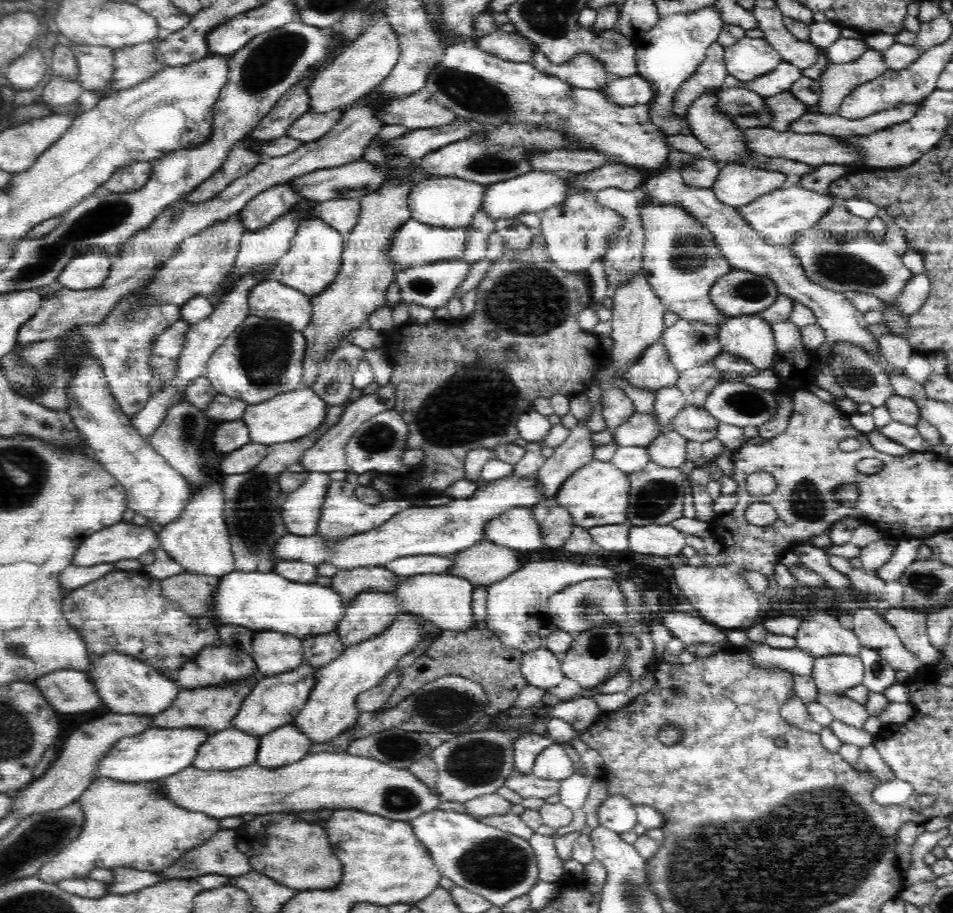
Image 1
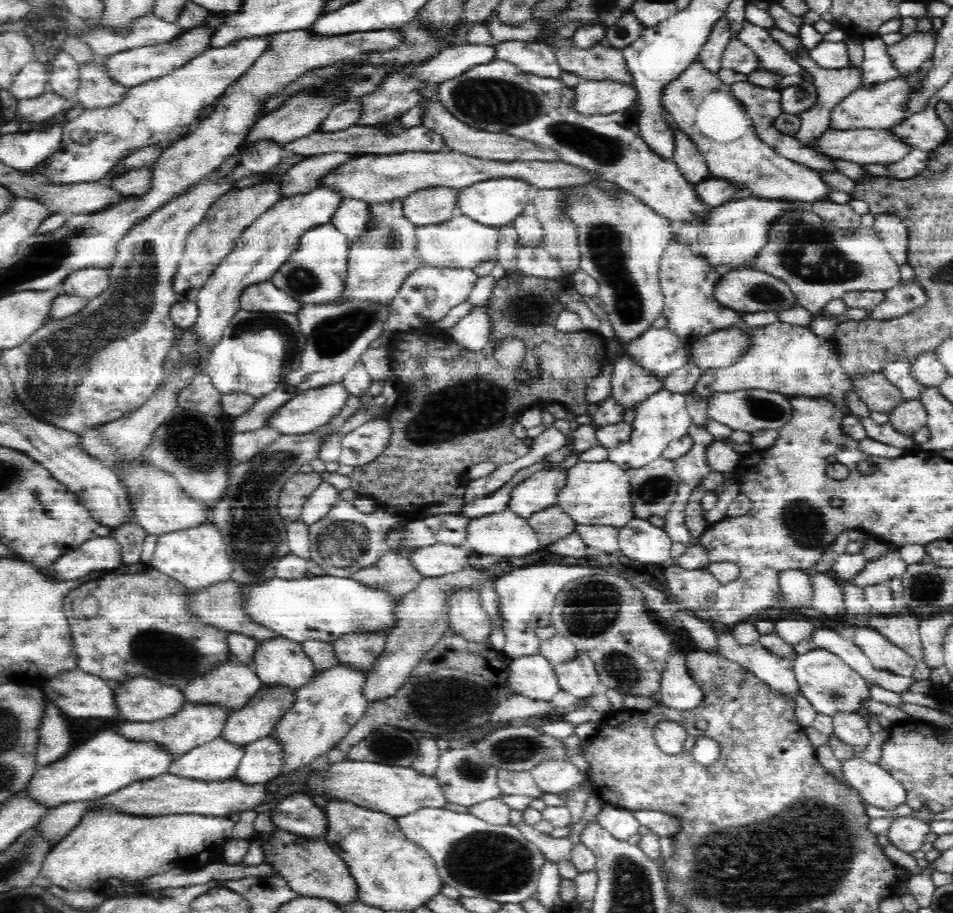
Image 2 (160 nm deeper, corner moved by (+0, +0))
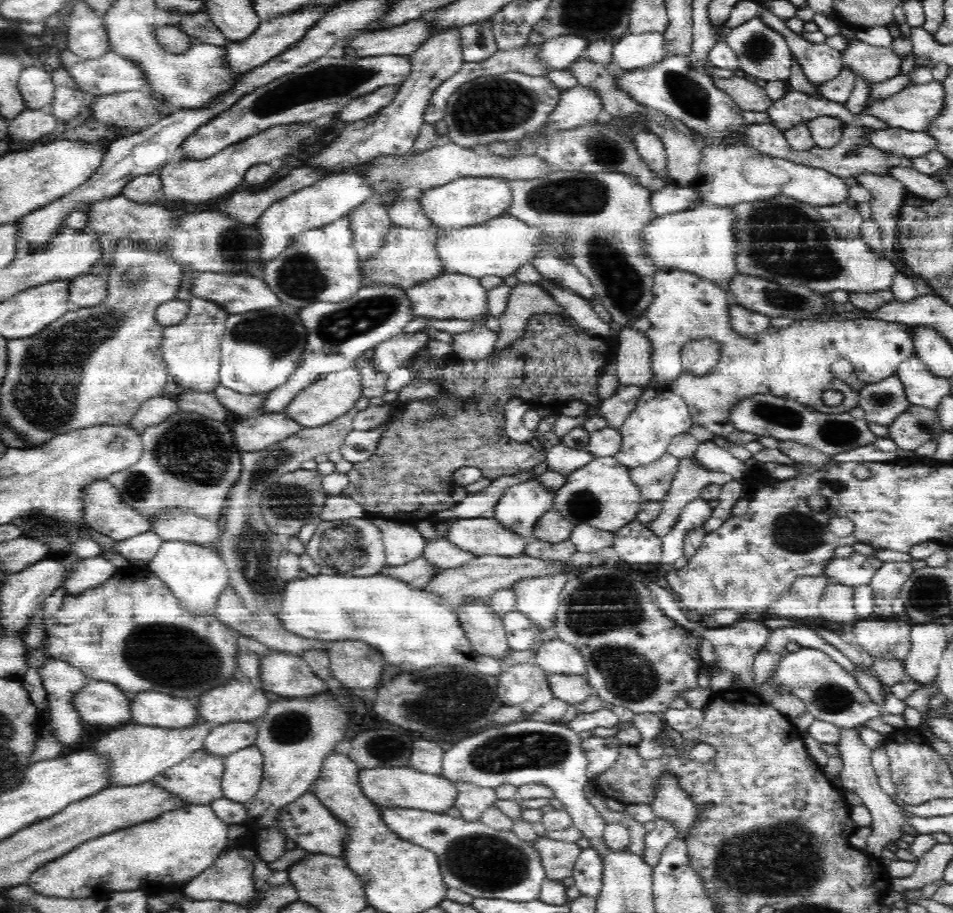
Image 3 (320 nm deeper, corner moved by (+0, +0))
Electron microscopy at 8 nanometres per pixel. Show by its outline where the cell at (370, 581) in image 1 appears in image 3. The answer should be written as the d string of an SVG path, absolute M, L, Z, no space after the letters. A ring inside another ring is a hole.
M422 554L400 566L385 566L378 573L402 580L402 582L410 584L410 587L424 589L426 584L440 571L440 568L430 565L428 559Z

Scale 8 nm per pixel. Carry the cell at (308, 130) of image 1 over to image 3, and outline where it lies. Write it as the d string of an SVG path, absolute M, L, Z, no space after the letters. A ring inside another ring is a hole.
M398 85L381 86L370 92L370 94L365 94L360 98L356 98L356 100L352 100L337 115L340 120L349 122L349 124L372 116L387 104L390 104L391 100L394 100L398 89Z

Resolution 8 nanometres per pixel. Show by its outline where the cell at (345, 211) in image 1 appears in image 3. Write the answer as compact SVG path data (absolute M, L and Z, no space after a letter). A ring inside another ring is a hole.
M374 195L346 215L352 229L352 244L361 261L367 260L368 256L382 248L392 225L388 208L380 206L378 199L379 196Z

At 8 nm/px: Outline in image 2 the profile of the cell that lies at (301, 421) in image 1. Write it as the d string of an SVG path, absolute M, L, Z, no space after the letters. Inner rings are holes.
M342 383L299 393L282 404L282 408L268 418L266 426L280 431L282 435L314 432L338 416L350 396Z

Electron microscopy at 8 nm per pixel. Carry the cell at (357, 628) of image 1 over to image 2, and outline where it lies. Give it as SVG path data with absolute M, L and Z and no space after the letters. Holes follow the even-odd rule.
M388 630L378 632L348 632L333 642L336 660L350 668L365 668L368 672L386 648Z

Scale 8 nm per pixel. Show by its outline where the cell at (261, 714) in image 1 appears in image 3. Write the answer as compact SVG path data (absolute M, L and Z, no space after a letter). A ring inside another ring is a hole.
M230 721L215 725L206 736L203 748L214 756L226 756L255 744L258 722Z

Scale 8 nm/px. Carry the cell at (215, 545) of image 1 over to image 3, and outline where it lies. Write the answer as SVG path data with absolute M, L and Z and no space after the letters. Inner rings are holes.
M163 541L156 556L148 562L148 570L165 582L174 597L190 612L214 615L219 597L229 586L229 568L218 549L212 545L194 544L193 541Z

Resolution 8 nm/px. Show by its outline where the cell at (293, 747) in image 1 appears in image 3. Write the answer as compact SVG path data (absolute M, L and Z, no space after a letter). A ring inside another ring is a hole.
M255 744L226 755L221 780L223 797L243 804L250 801L260 790L262 761L263 755Z

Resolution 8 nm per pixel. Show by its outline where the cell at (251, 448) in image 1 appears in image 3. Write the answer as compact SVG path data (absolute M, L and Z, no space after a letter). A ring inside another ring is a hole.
M285 411L240 418L233 429L234 445L240 452L258 452L300 432L302 426Z

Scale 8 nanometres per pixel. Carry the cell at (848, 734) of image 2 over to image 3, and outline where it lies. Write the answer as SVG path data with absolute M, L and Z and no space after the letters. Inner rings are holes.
M858 727L840 728L840 742L838 742L838 750L843 760L843 768L839 774L840 787L844 792L850 791L858 794L862 799L863 805L871 812L873 822L871 824L872 834L868 836L864 853L870 854L873 858L879 858L883 849L888 844L896 844L901 840L904 833L902 830L908 824L907 811L904 805L895 802L892 797L884 793L878 784L878 777L871 765L871 752L859 737Z

